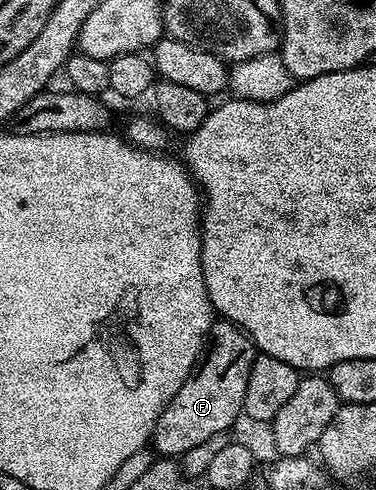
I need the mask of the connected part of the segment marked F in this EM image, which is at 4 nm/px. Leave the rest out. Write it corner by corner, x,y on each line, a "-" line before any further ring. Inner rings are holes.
219,318
207,331
201,359
196,363
190,378
173,394
173,402
165,406
155,427
153,448
160,457
182,458
193,446
213,438
213,434
231,432
235,419
243,416
245,386
249,386
249,370
257,355
251,337
237,325

